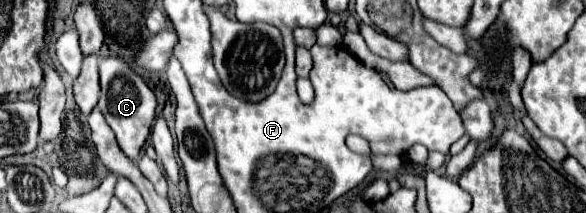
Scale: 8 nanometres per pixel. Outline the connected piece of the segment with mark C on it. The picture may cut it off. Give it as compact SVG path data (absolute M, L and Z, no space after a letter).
M117 57L99 59L99 75L101 75L101 97L97 107L103 113L109 127L115 131L121 151L131 161L137 161L141 147L145 145L155 121L155 107L157 107L155 93L123 59Z

